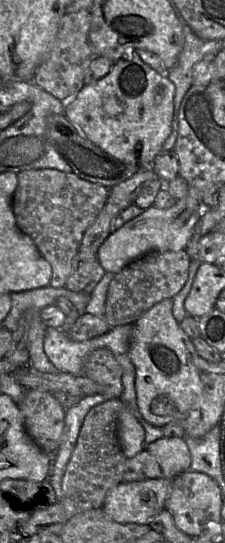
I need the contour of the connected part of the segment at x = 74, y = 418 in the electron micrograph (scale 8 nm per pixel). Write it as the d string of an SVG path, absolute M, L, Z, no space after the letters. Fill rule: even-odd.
M95 394L81 398L74 406L66 410L63 437L53 458L49 481L56 493L57 501L62 500L62 479L72 451L75 447L82 423L89 410L106 401L105 395Z

